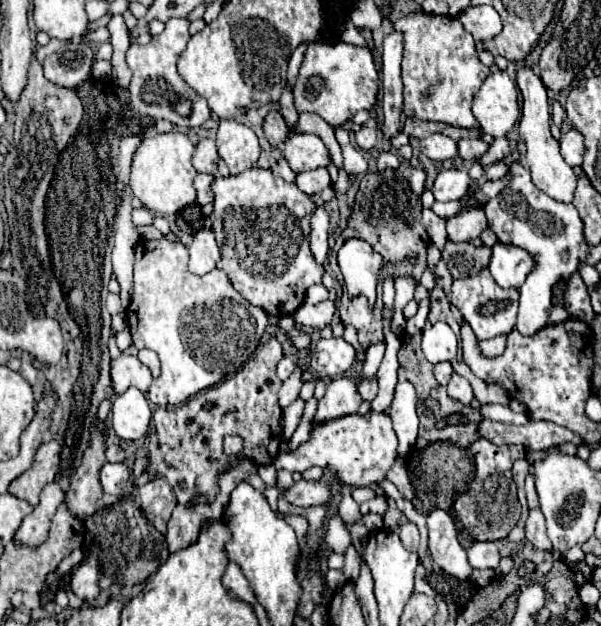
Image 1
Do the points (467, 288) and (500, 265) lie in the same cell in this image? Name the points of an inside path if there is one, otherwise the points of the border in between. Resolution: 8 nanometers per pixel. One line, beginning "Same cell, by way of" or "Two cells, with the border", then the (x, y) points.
Two cells, with the border (489, 269), (494, 281), (502, 289), (516, 288), (519, 290)

